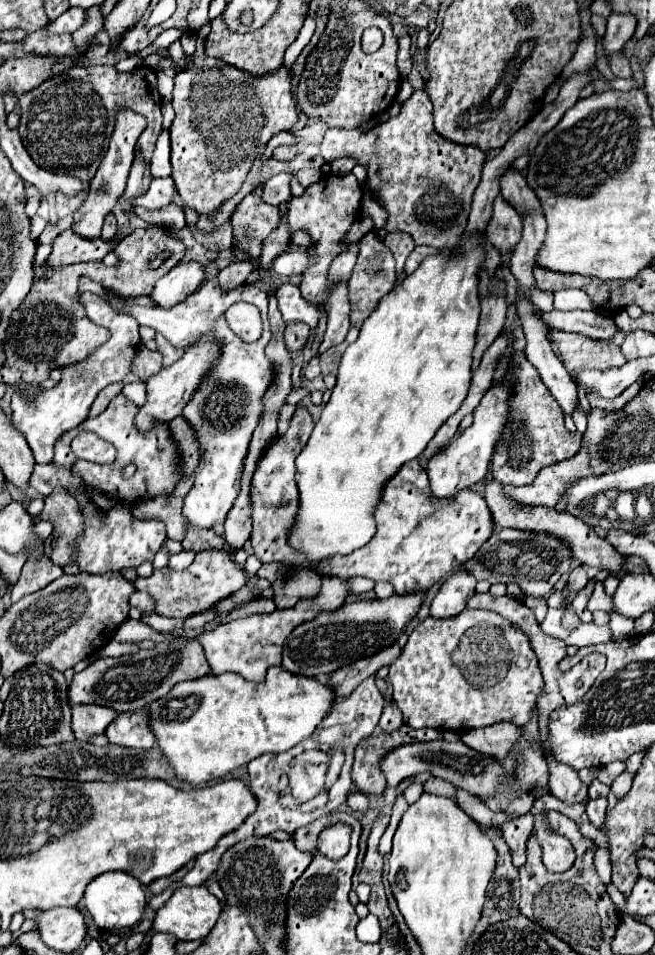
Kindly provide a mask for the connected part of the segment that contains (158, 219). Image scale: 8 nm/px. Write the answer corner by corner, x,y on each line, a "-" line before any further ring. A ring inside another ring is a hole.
173,203
169,207
161,209
147,209
145,207
135,207
135,215
141,217
149,225
159,225
167,231
181,231
185,227
185,215
179,203

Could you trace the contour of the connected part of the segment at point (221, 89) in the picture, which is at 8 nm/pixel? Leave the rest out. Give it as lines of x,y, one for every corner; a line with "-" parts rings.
197,41
193,69
185,69
175,77
173,107
171,101
163,103
163,129
169,129
173,123
169,129
171,177
187,207
199,215
213,217
223,201
241,189
267,141
279,131
293,129
299,111
291,93
291,75
293,69
281,65
267,77
251,77
243,69
207,57
203,41

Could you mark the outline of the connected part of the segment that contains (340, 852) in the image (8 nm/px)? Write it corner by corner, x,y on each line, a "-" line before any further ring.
335,823
335,825
329,825
329,827
325,827
325,829
319,833
315,853
323,853
325,857
343,857
343,855
347,855
347,851
349,851
350,839
351,827
349,827
347,823

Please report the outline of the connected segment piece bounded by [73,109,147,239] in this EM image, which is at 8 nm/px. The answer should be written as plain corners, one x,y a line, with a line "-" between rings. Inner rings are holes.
131,109
119,111
119,115
117,115
117,125
115,125
115,131
113,131
113,135
111,135
109,151
107,151
107,155
103,157
103,161
101,161
101,165
99,165
99,169
97,169
97,175
95,175
93,181
91,181
91,193
87,193
85,201
83,201
81,207
75,211
73,231
75,231
77,235
87,237
87,239
99,237
107,213
111,213
111,209
115,207
119,195
121,195
123,189
125,189
125,183
127,183
127,177
129,177
129,169
131,169
131,163
133,163
133,147
135,147
139,135
143,133
145,125
147,125
147,121
145,121
143,115
137,115
137,113
133,113

